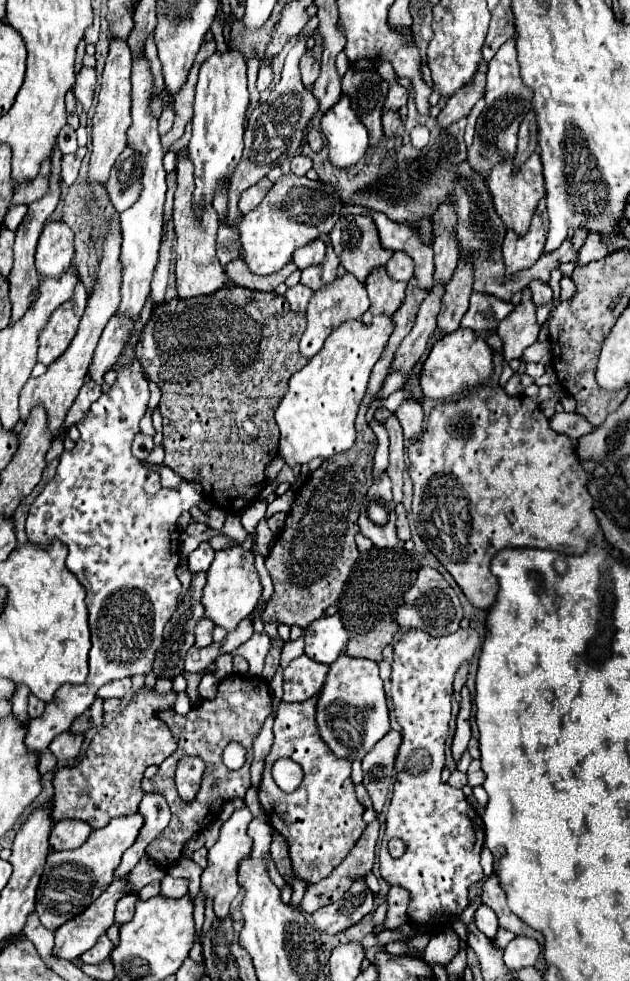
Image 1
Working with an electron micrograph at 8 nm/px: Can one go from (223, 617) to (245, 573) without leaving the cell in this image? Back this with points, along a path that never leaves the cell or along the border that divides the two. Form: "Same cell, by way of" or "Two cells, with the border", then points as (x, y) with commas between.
Same cell, by way of (229, 595)

